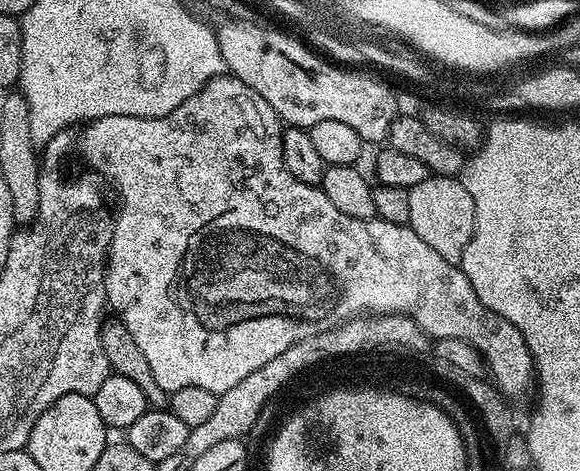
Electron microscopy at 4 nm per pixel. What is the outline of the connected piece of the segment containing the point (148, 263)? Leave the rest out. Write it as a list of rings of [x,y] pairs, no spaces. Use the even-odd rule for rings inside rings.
[[[230,75],[214,77],[197,95],[185,99],[181,107],[169,111],[169,115],[160,117],[130,117],[129,115],[105,115],[95,121],[88,121],[77,137],[77,153],[88,161],[90,168],[104,178],[116,177],[119,180],[119,193],[123,196],[123,206],[114,218],[115,230],[111,240],[111,250],[107,252],[107,303],[114,316],[129,327],[129,335],[141,347],[149,368],[153,370],[153,379],[157,379],[157,387],[161,387],[168,395],[181,391],[181,387],[205,387],[205,391],[224,393],[229,387],[237,387],[245,375],[253,375],[257,367],[265,367],[269,359],[281,355],[288,347],[293,347],[301,339],[311,337],[330,329],[336,319],[347,319],[352,315],[388,315],[403,314],[412,317],[419,324],[420,330],[427,333],[431,339],[465,339],[479,352],[490,380],[505,398],[523,397],[534,390],[537,385],[535,375],[535,360],[525,343],[525,335],[509,323],[509,319],[501,319],[497,311],[489,311],[481,299],[477,299],[477,291],[473,291],[473,283],[463,273],[462,268],[444,258],[429,247],[409,224],[385,223],[378,219],[349,219],[342,211],[337,211],[329,199],[325,199],[322,188],[309,183],[301,183],[301,179],[293,179],[289,175],[289,167],[285,167],[285,159],[281,159],[281,139],[285,125],[253,91],[253,87],[245,87],[241,79]]]

